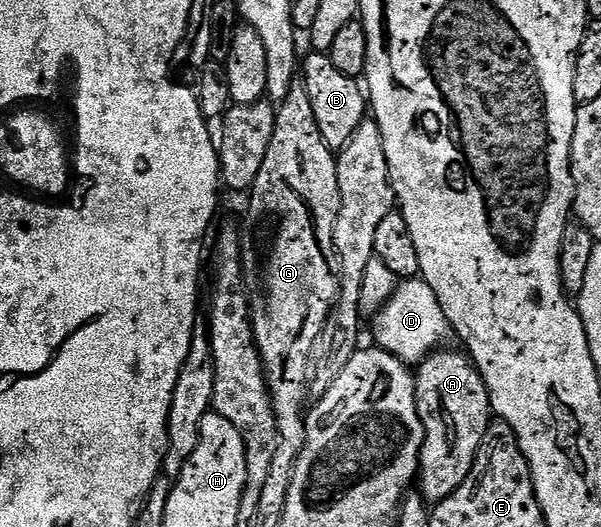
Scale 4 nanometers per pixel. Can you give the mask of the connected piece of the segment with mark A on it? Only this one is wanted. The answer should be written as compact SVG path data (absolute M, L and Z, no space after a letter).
M450 350L431 352L416 368L416 391L419 405L424 406L420 415L422 428L426 431L426 437L422 440L422 452L418 455L416 488L422 499L430 506L448 499L466 481L482 445L482 435L492 422L490 395L482 375L461 351L460 353L446 351Z

